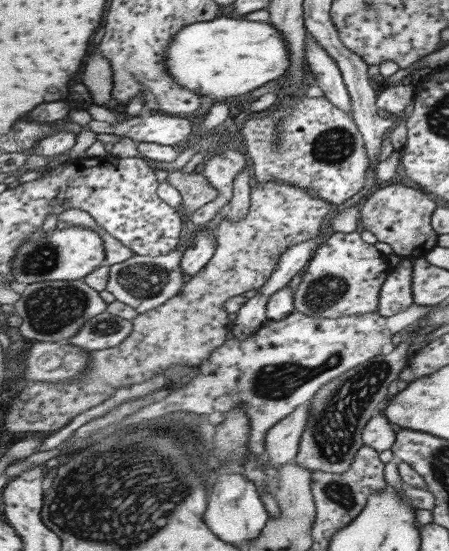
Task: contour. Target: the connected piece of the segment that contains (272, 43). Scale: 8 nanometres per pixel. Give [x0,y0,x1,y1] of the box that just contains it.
[166,16,293,101]

